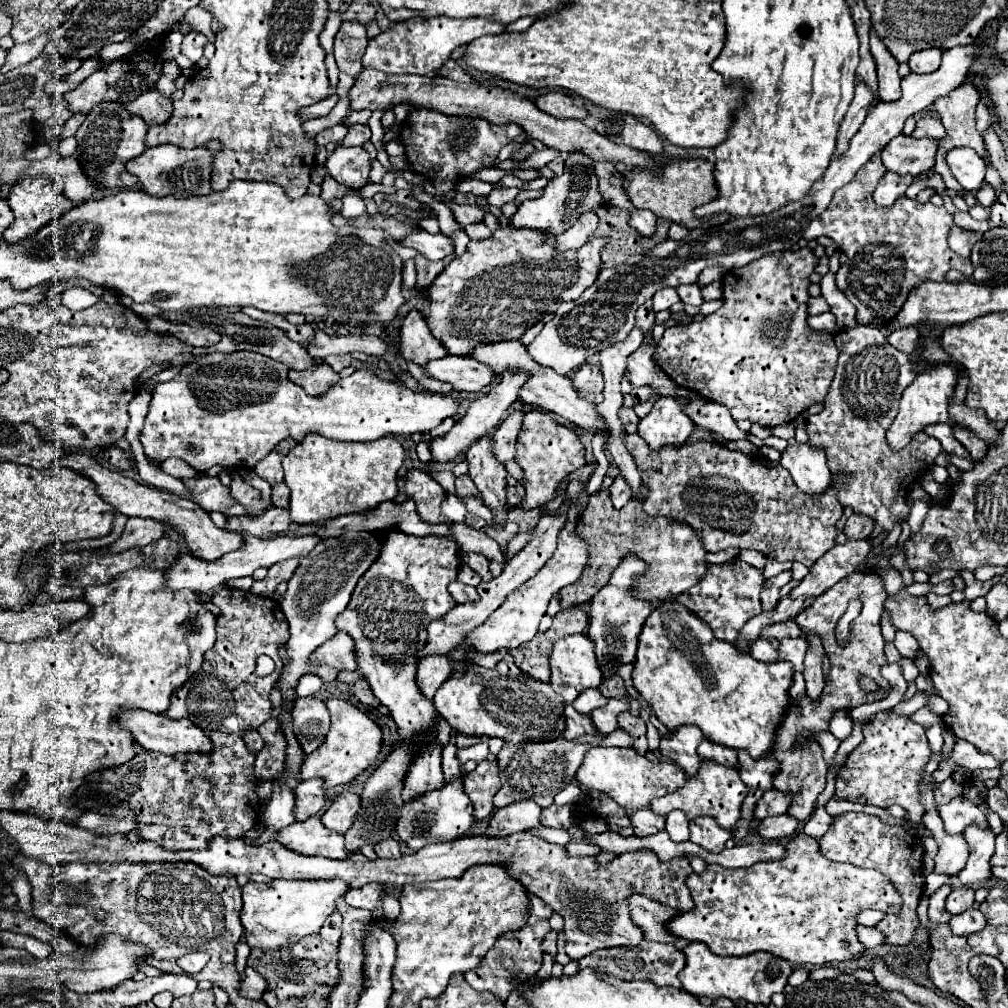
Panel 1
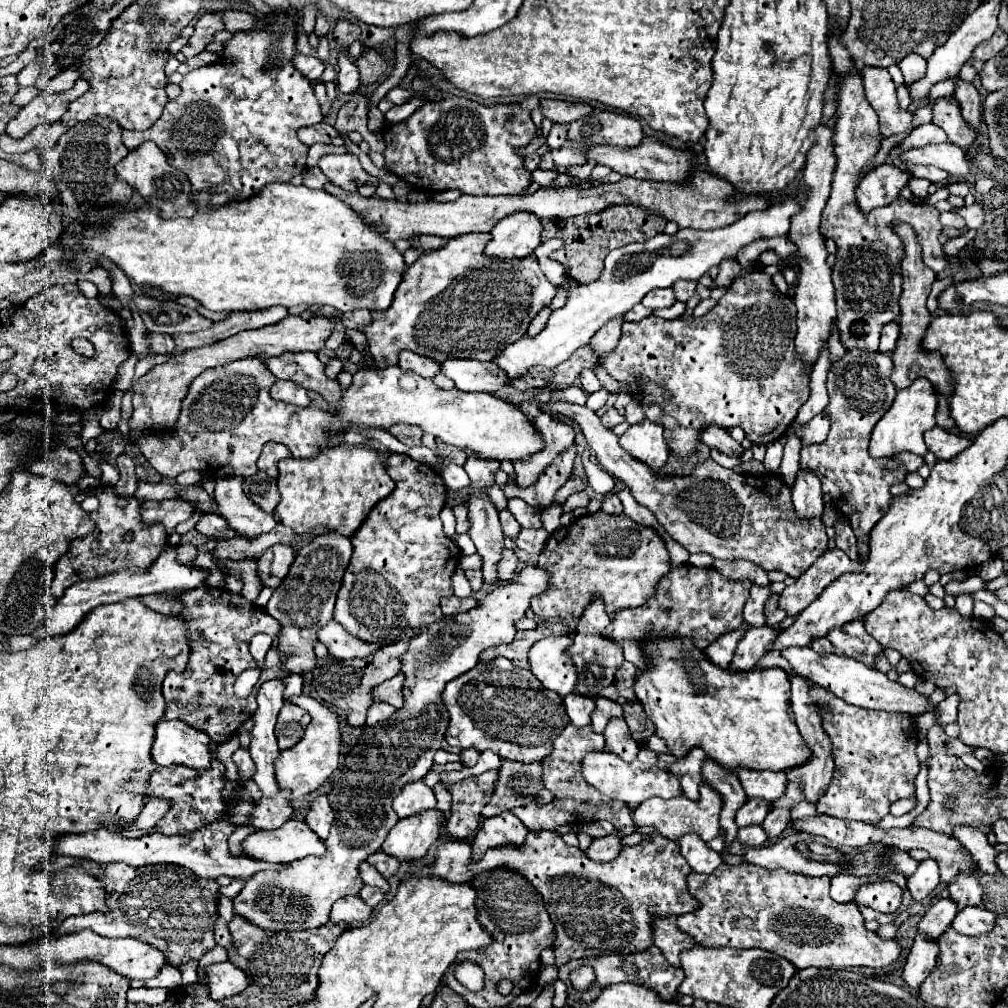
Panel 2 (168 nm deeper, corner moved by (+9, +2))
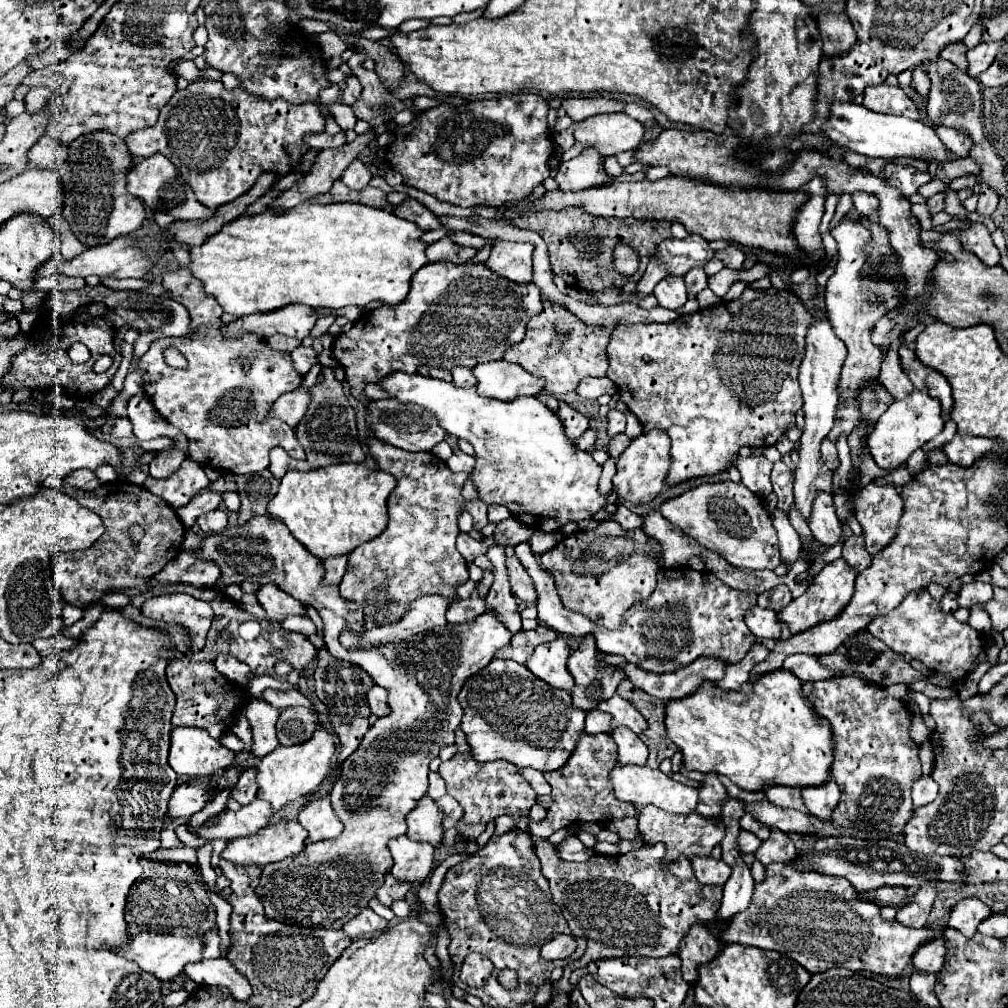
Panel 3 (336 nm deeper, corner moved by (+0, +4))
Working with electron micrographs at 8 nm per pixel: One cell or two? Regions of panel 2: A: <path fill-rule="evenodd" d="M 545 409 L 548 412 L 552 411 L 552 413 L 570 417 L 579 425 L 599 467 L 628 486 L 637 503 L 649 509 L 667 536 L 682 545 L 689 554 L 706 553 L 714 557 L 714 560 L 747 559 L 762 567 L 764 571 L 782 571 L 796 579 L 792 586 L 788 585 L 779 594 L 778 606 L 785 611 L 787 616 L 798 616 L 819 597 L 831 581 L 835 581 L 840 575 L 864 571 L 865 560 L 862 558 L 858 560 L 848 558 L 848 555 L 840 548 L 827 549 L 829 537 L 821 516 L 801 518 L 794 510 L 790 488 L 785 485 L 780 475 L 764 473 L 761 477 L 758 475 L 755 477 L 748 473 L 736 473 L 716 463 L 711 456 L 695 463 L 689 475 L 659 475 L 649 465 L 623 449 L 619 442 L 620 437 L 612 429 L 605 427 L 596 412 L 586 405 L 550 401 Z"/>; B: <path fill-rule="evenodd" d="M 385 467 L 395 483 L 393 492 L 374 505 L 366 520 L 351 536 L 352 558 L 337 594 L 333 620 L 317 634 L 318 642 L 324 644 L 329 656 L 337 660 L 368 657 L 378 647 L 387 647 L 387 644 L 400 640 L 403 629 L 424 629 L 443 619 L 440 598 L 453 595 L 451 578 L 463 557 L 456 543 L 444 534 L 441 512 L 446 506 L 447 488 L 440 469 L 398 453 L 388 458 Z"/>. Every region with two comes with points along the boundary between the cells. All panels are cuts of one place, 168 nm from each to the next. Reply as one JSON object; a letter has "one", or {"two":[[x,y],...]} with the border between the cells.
{"A":{"two":[[827,549],[811,565],[796,579]]},"B":{"two":[[332,620],[335,620],[354,636],[373,643],[377,647]]}}

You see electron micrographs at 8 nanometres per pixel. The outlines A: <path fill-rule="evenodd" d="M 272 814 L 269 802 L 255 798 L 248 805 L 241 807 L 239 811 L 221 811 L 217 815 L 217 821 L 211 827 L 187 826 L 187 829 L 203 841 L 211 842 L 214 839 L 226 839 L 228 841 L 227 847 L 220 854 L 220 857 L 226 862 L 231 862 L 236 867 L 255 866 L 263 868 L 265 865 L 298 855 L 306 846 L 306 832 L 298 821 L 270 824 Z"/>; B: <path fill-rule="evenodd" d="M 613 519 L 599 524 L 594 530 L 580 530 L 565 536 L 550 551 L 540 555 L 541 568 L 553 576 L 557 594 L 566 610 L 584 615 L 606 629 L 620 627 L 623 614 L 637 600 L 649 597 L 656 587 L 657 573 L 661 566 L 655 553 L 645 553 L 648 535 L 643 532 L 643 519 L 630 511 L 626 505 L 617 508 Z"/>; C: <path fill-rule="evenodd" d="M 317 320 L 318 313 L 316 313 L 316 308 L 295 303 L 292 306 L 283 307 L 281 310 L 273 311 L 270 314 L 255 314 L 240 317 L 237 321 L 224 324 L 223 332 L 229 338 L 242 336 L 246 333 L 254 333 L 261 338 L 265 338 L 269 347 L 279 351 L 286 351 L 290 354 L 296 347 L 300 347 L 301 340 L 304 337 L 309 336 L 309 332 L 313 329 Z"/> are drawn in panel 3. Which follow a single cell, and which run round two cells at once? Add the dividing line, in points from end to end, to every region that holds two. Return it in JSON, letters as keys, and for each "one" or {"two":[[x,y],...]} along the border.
{"A":{"two":[[269,824],[262,826],[253,834],[232,838],[228,841]]},"B":{"two":[[614,520],[624,529],[641,529]]},"C":{"two":[[265,338],[270,334],[282,333],[300,340]]}}

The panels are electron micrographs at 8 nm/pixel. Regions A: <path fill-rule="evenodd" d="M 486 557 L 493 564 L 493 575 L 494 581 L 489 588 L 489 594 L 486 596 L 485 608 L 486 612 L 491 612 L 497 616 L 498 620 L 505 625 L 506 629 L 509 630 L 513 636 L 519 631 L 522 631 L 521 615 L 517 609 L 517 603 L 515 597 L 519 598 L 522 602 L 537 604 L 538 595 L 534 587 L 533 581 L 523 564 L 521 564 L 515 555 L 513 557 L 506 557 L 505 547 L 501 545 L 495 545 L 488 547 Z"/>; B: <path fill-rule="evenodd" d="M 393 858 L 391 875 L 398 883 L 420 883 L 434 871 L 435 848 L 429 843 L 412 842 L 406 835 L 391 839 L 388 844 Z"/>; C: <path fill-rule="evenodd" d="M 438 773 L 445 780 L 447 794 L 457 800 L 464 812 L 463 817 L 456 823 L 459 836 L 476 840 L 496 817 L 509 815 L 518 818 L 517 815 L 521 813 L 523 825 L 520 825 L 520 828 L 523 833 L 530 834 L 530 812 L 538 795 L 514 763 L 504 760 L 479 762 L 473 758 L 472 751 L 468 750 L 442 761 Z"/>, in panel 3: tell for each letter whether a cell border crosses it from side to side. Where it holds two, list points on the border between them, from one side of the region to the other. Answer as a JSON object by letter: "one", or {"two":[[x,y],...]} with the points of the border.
{"A":{"two":[[507,558],[504,561],[506,574],[509,588],[515,596]]},"B":"one","C":"one"}

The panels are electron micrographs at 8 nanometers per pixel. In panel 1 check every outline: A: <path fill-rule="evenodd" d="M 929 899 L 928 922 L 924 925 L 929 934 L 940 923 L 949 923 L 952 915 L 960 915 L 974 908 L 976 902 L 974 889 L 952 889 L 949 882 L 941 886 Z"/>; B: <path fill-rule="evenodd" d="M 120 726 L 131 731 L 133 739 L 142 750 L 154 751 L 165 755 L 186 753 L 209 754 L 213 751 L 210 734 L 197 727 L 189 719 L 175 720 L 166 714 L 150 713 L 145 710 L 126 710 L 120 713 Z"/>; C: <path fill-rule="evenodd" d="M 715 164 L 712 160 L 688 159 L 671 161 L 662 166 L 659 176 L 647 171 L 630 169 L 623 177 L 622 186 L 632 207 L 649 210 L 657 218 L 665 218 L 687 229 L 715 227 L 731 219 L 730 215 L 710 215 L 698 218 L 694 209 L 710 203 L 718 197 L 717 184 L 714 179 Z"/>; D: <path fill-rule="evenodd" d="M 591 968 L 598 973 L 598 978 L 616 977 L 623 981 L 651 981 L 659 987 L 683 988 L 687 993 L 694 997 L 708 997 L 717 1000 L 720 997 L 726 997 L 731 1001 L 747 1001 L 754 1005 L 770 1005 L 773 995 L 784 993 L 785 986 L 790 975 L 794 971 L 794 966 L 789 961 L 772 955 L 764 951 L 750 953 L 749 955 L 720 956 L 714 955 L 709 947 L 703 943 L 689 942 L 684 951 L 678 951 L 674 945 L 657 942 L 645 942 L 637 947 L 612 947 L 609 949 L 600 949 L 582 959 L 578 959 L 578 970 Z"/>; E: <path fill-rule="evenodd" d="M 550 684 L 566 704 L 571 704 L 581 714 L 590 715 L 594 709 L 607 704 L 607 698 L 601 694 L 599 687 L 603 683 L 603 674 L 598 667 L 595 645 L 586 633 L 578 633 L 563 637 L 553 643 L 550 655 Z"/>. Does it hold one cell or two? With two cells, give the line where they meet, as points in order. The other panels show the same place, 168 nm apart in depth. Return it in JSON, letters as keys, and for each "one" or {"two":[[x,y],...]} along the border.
{"A":{"two":[[952,889],[944,902],[944,909],[951,916]]},"B":"one","C":"one","D":{"two":[[682,951],[685,963],[677,974],[678,981],[682,987]]},"E":{"two":[[598,688],[585,688],[571,703]]}}

